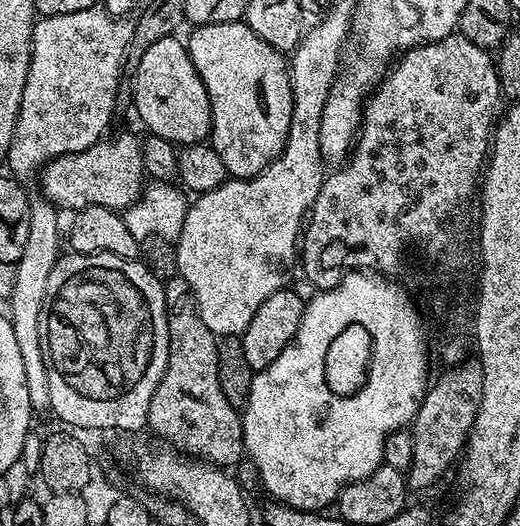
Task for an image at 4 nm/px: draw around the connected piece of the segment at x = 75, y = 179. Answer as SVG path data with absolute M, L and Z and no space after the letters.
M120 131L113 139L108 138L78 153L58 157L39 172L40 191L54 206L75 213L87 207L123 209L139 199L146 186L141 136Z

